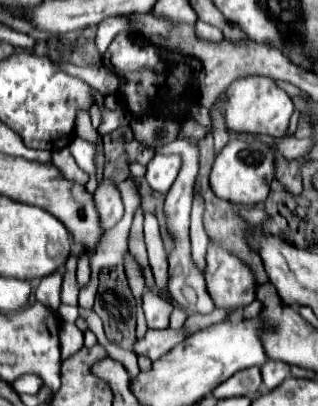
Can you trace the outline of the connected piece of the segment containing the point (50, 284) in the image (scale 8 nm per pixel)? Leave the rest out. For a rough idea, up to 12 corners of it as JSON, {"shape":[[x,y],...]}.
{"shape":[[62,271],[44,277],[36,287],[36,301],[60,305]]}

